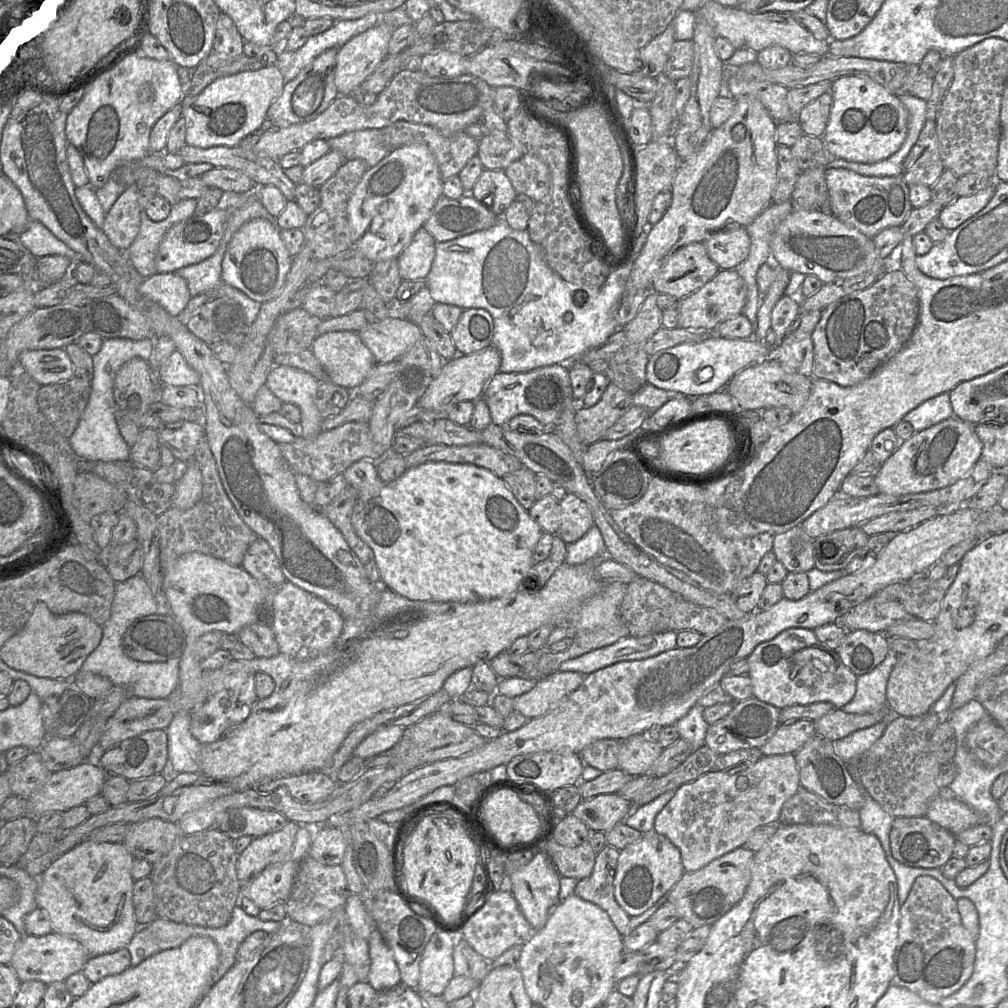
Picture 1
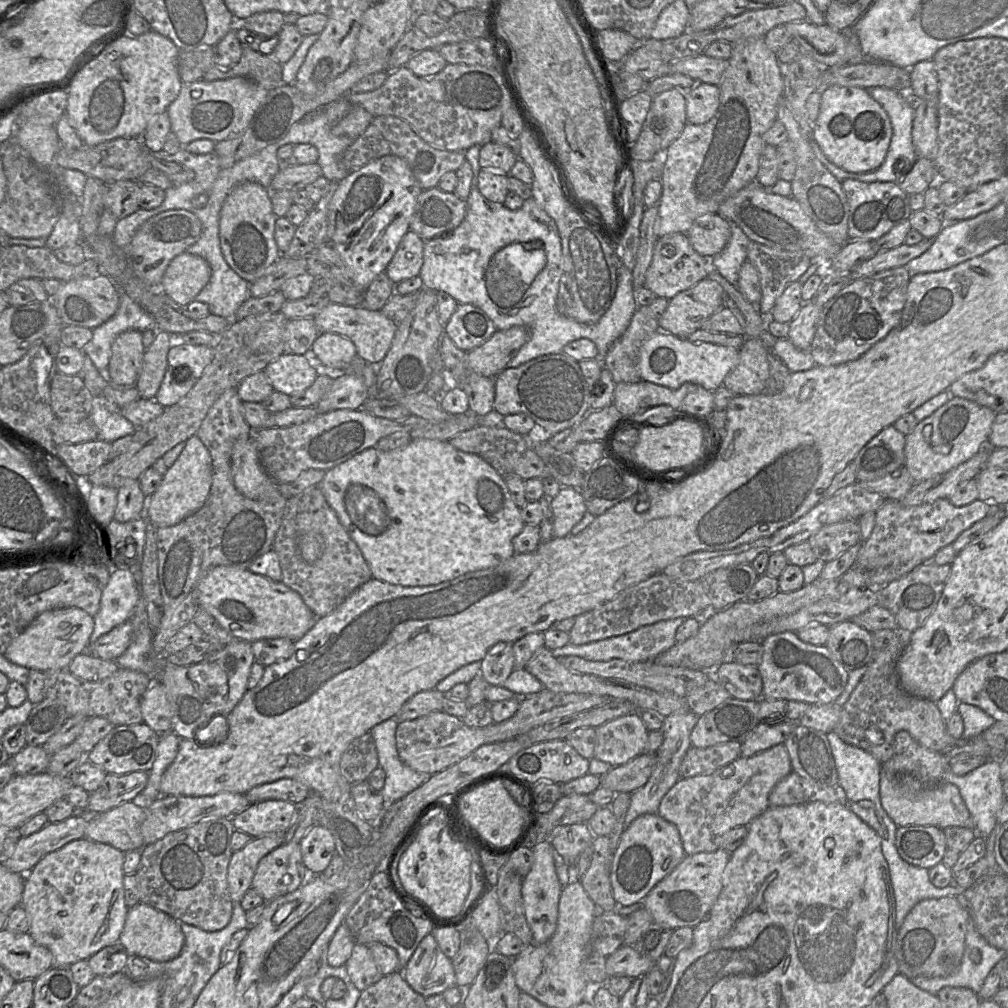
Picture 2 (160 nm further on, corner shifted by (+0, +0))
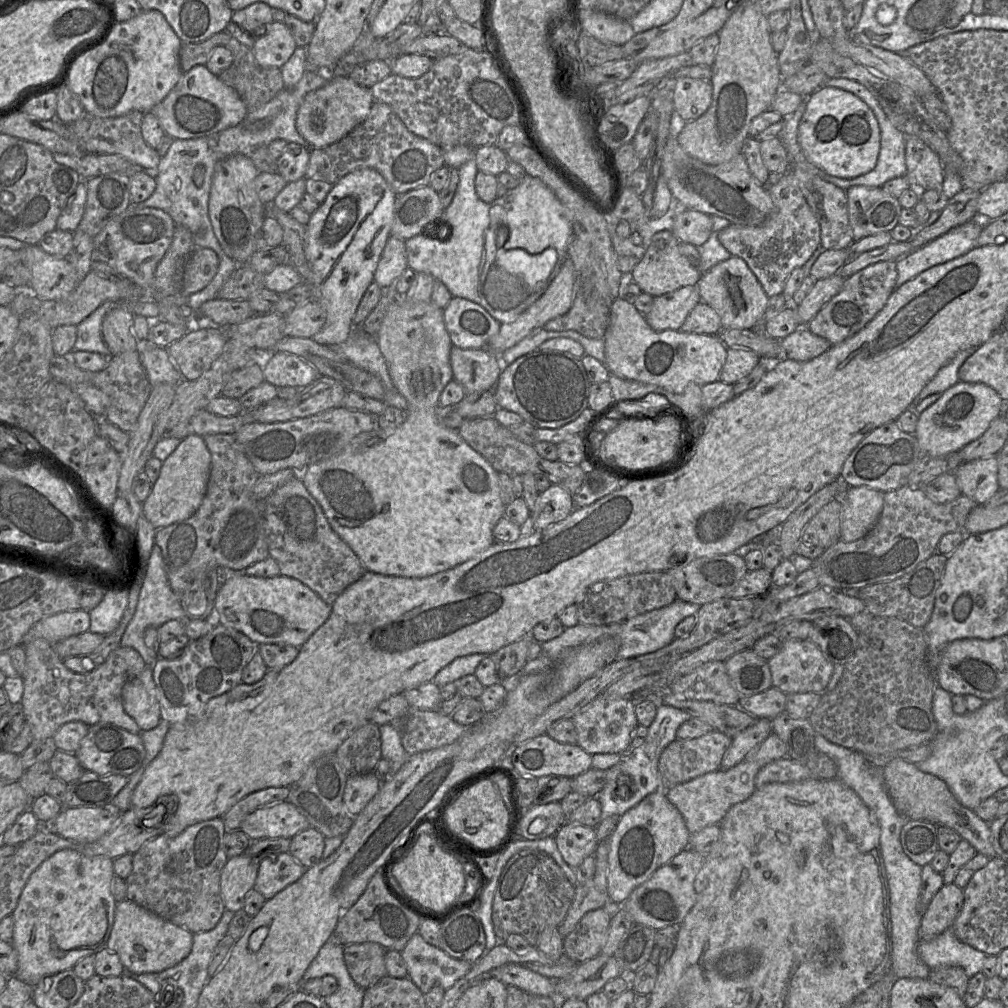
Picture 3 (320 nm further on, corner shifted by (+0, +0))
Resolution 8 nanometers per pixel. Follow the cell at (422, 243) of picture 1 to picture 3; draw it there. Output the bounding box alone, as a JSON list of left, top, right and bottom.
[373,235,407,290]

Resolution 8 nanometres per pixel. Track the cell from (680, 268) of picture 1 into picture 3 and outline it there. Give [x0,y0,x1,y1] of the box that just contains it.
[632,229,702,297]

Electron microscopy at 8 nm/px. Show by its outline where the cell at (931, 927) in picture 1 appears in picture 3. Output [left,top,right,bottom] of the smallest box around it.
[919,883,964,940]

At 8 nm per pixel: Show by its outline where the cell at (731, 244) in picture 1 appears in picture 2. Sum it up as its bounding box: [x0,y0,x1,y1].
[686,213,730,257]

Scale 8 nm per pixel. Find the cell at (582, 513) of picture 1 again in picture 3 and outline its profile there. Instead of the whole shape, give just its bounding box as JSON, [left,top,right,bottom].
[530,484,574,531]

